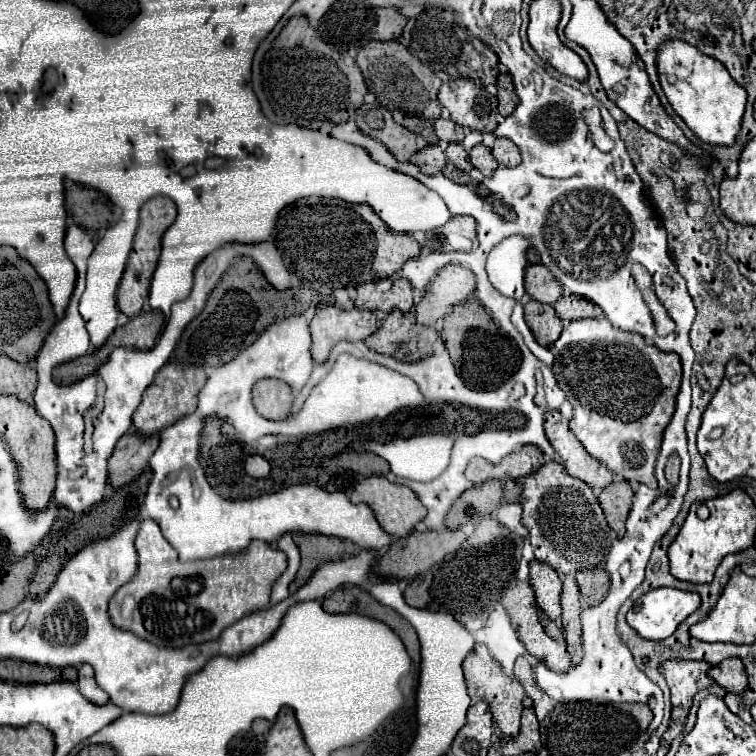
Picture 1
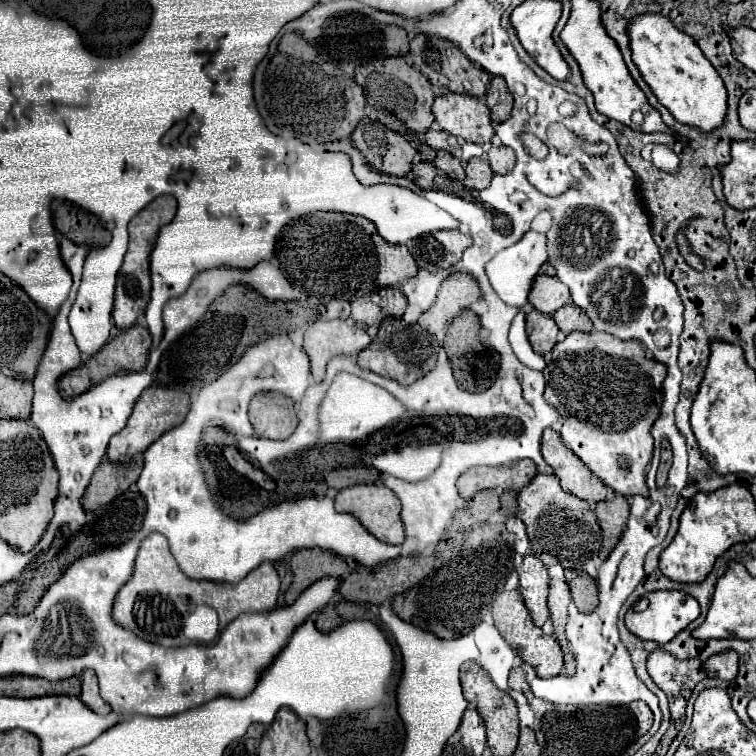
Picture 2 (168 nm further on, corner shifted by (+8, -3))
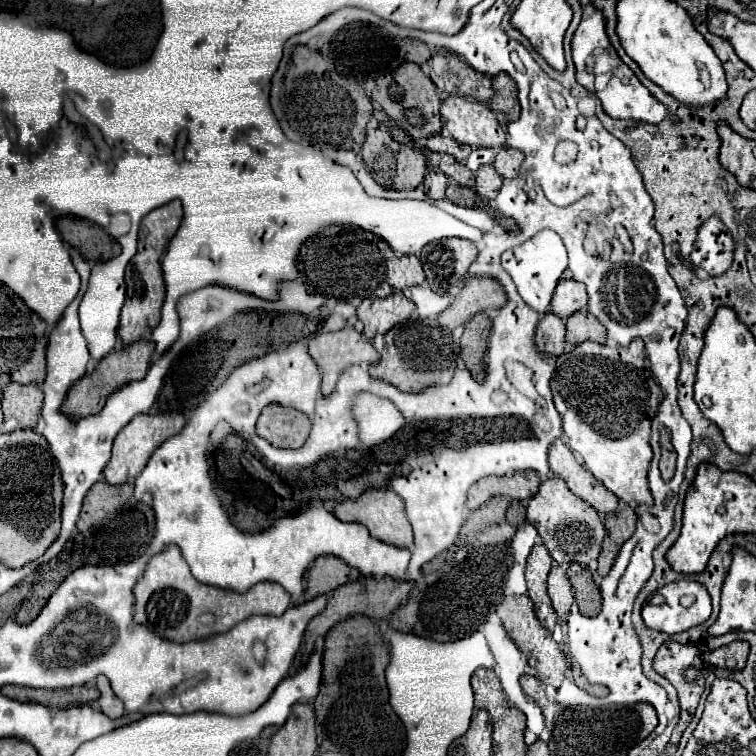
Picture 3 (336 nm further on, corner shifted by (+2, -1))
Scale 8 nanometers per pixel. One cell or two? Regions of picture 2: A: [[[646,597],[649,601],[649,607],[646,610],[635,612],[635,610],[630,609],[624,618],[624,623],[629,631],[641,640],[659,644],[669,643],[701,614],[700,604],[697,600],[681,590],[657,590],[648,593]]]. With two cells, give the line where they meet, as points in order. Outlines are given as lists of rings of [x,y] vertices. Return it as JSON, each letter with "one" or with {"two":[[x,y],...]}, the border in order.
{"A":"one"}

